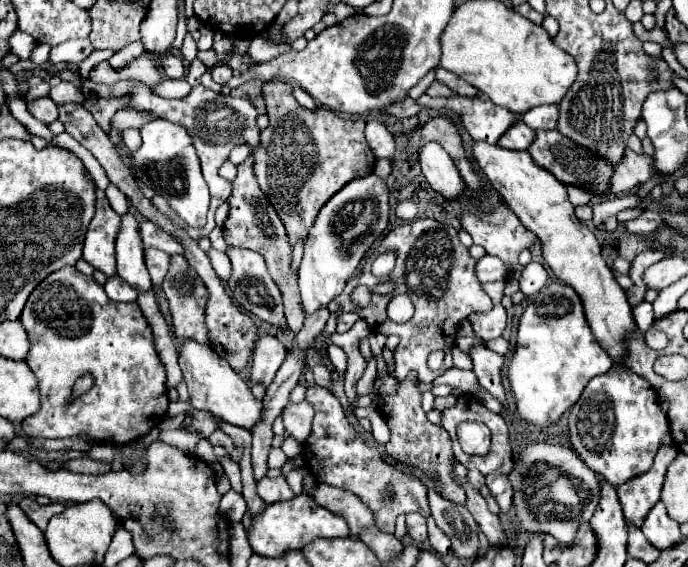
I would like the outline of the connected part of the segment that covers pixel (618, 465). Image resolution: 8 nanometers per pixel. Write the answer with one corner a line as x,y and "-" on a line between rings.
614,363
608,373
596,375
584,387
580,399
570,409
568,429
576,455
592,471
618,487
652,467
660,439
668,435
668,419
660,407
656,389
644,377

